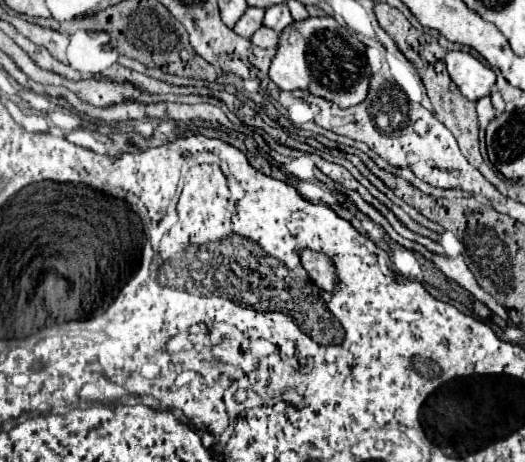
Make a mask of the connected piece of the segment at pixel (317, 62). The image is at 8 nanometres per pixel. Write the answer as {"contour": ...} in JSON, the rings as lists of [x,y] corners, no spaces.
{"contour":[[[330,16],[294,22],[280,34],[270,78],[280,90],[308,90],[340,108],[352,108],[366,100],[370,88],[366,46]]]}

